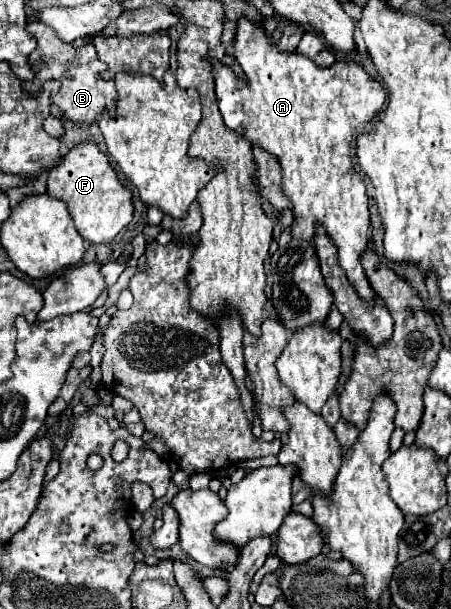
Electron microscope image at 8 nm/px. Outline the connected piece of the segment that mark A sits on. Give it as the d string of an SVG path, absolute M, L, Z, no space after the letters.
M248 18L238 20L238 30L234 38L234 56L240 62L244 78L238 78L230 66L224 64L224 76L214 76L216 82L216 98L224 122L230 130L246 136L252 144L262 146L266 152L276 154L282 164L282 188L284 194L294 204L294 224L292 236L310 240L314 236L314 222L320 222L328 236L338 246L340 266L346 270L346 276L354 284L356 292L372 300L374 290L364 274L360 264L360 256L366 250L368 242L368 228L370 228L370 214L368 214L368 196L366 184L352 160L352 136L356 130L370 122L380 108L384 106L386 94L364 68L354 60L338 60L334 66L320 68L310 58L298 52L284 52L276 44L272 44L272 36L262 26L254 26Z

